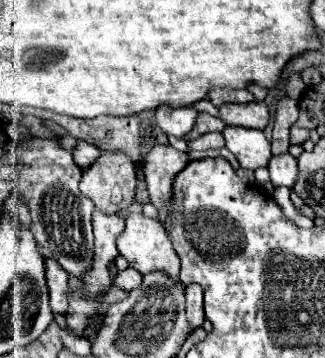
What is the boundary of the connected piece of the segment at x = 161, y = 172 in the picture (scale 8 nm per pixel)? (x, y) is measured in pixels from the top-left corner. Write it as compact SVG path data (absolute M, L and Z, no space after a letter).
M154 146L144 158L142 170L148 192L152 196L152 204L160 212L160 222L164 222L168 216L168 204L172 200L172 180L180 170L186 168L188 162L188 154L172 146Z

